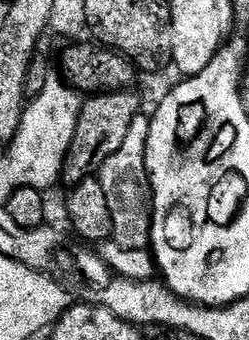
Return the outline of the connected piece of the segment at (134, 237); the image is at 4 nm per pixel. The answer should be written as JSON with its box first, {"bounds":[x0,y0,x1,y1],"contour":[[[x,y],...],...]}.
{"bounds":[98,115,152,249],"contour":[[[141,115],[130,123],[130,131],[126,131],[126,139],[110,159],[100,166],[98,179],[102,183],[102,191],[106,195],[106,203],[110,206],[112,220],[111,240],[124,249],[142,249],[149,244],[152,232],[152,211],[150,208],[150,190],[148,188],[148,172],[144,163],[144,144],[148,138],[149,118]]]}

